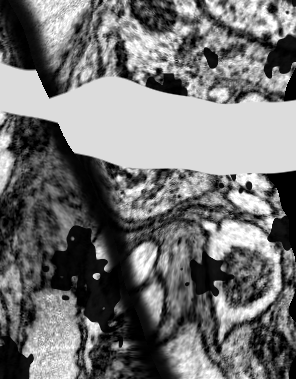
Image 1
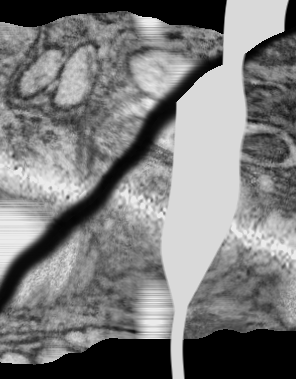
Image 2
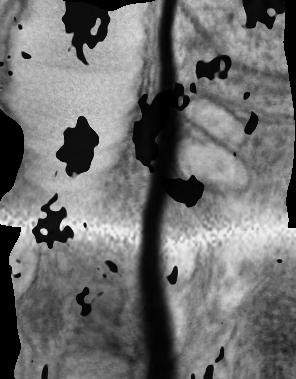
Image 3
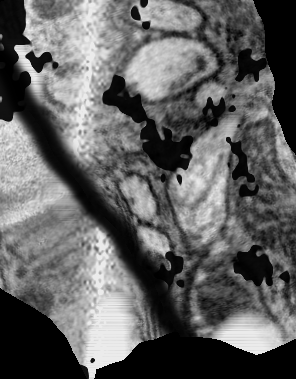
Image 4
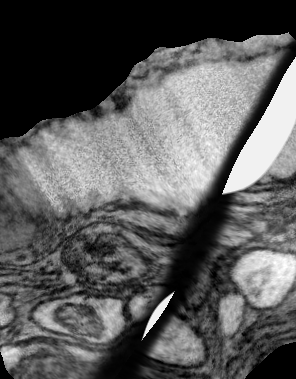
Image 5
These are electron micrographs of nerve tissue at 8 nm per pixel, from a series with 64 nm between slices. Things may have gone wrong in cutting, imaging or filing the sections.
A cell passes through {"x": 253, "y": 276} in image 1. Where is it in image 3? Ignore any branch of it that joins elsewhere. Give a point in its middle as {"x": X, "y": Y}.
{"x": 237, "y": 272}

